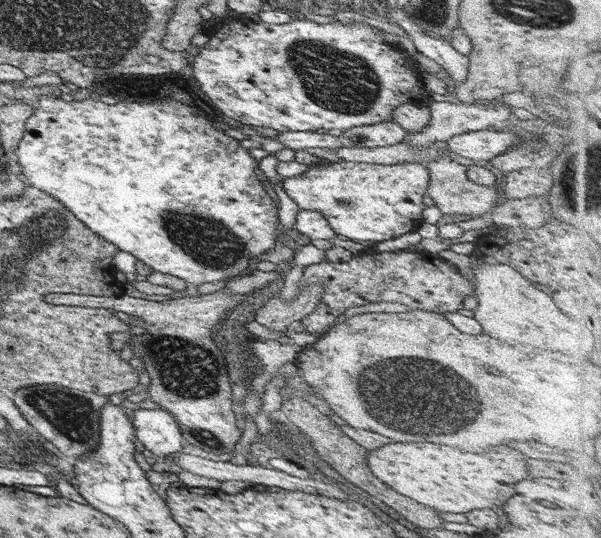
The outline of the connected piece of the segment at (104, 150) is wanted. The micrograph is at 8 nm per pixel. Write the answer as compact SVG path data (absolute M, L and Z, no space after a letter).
M40 95L32 114L25 120L23 135L17 142L17 167L25 186L37 188L55 198L94 234L113 244L117 250L138 258L153 272L180 278L186 284L230 280L238 276L251 261L255 261L264 250L270 250L274 246L277 204L272 200L273 195L266 192L258 178L255 178L257 160L250 155L248 149L240 146L238 139L226 135L214 124L215 122L204 117L201 108L184 106L172 98L162 98L158 104L150 104L104 101L97 97L66 102L60 97Z

